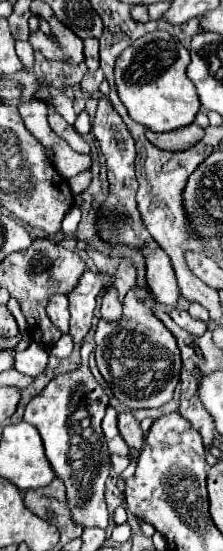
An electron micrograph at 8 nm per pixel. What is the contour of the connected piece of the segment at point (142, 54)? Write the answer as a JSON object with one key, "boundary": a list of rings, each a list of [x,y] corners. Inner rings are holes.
{"boundary":[[[165,30],[149,32],[147,36],[131,42],[115,60],[115,86],[119,92],[119,98],[123,106],[127,108],[129,116],[153,132],[171,132],[181,126],[189,126],[195,120],[195,114],[199,110],[199,96],[195,92],[193,82],[187,78],[185,68],[189,64],[189,50],[171,34]]]}

